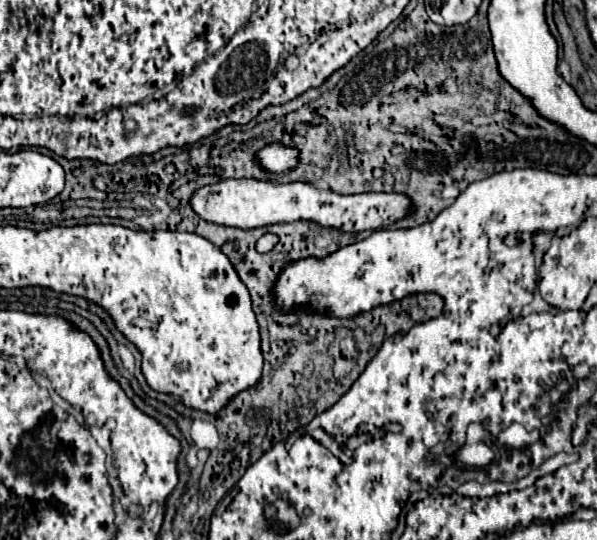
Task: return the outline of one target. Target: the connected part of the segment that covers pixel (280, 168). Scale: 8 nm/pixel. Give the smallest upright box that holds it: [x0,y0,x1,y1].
[255,142,299,174]

